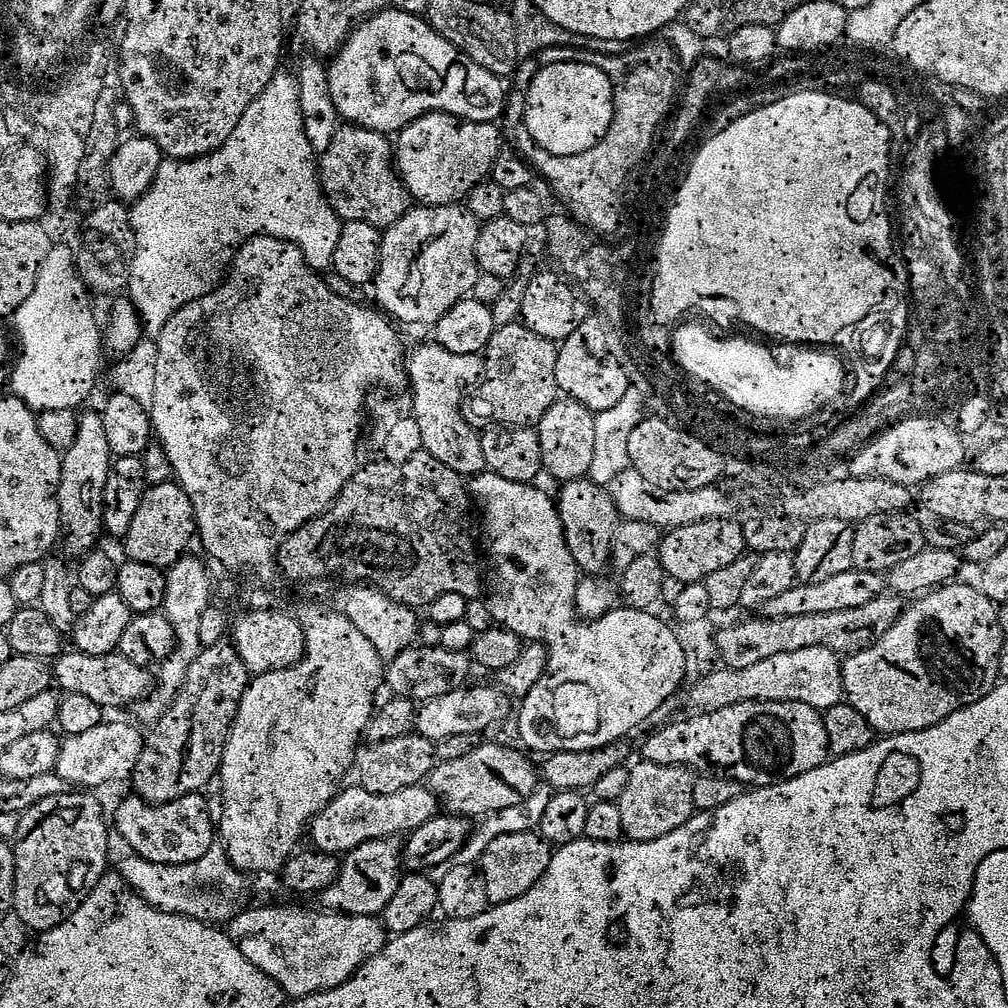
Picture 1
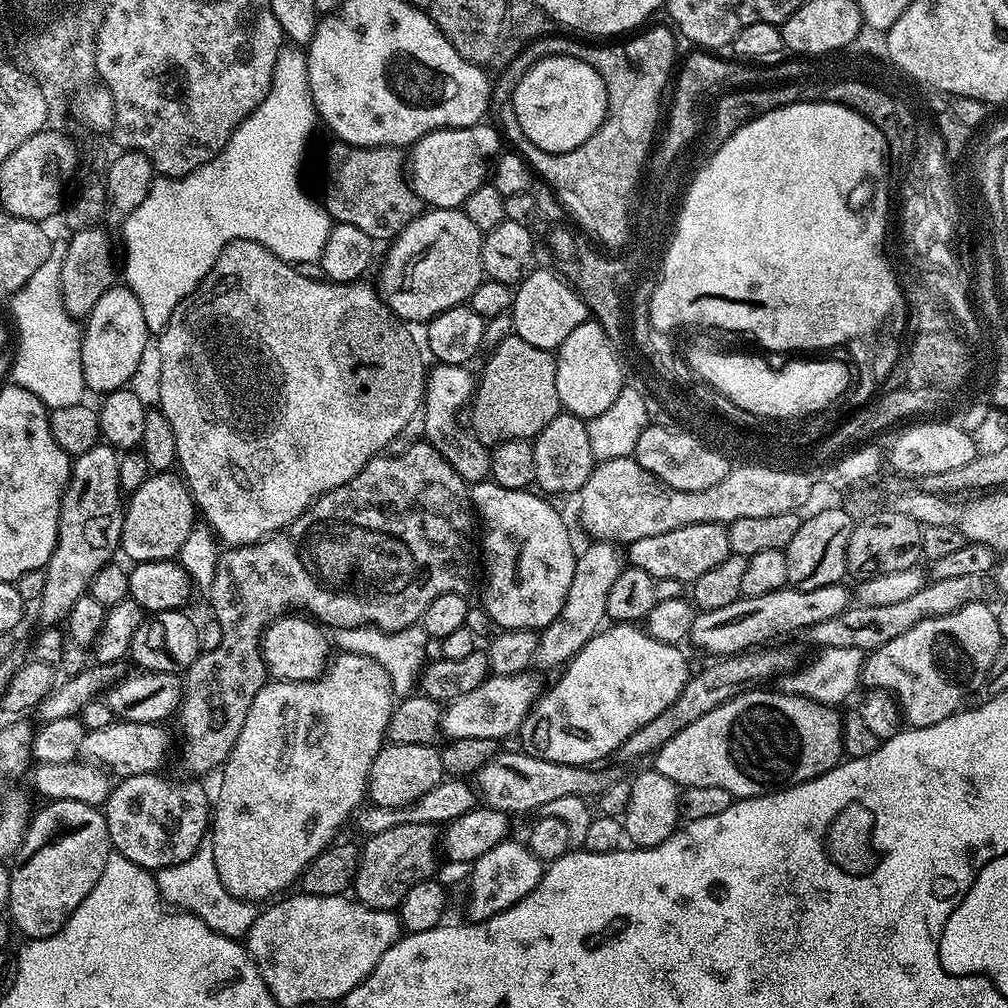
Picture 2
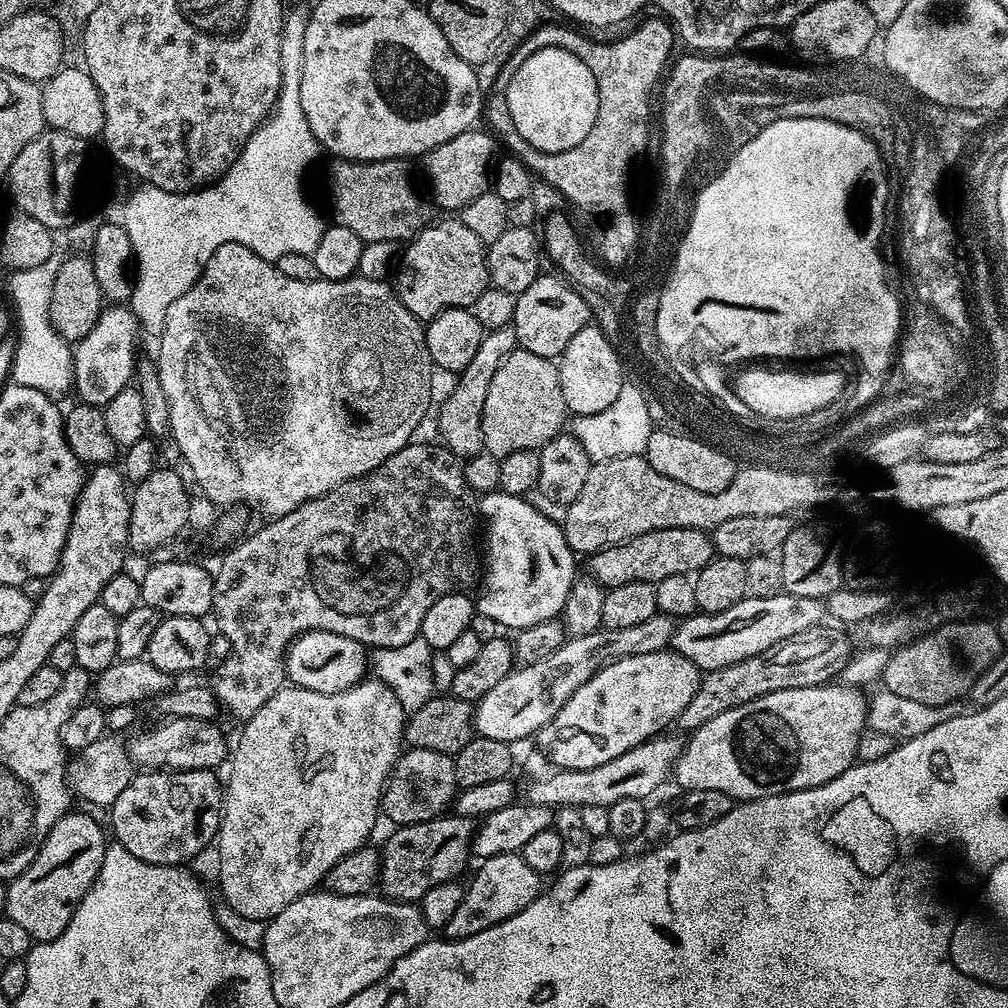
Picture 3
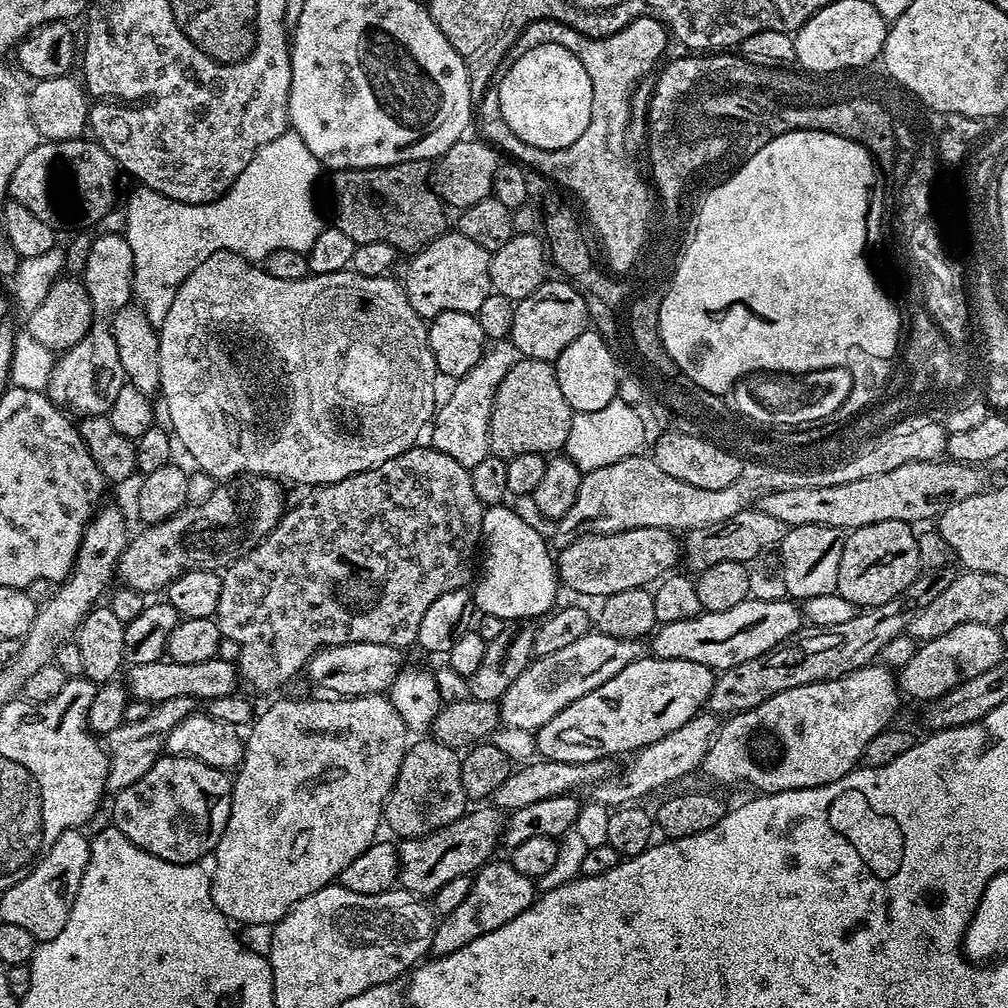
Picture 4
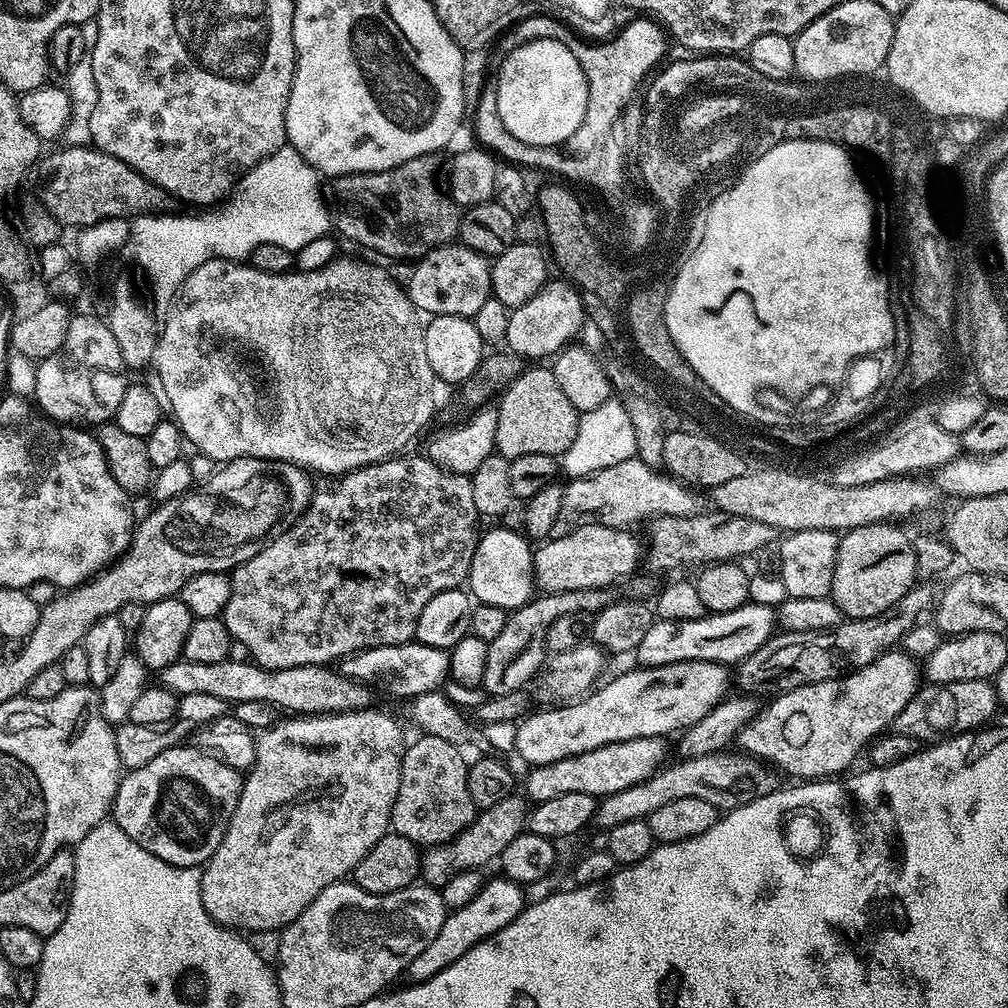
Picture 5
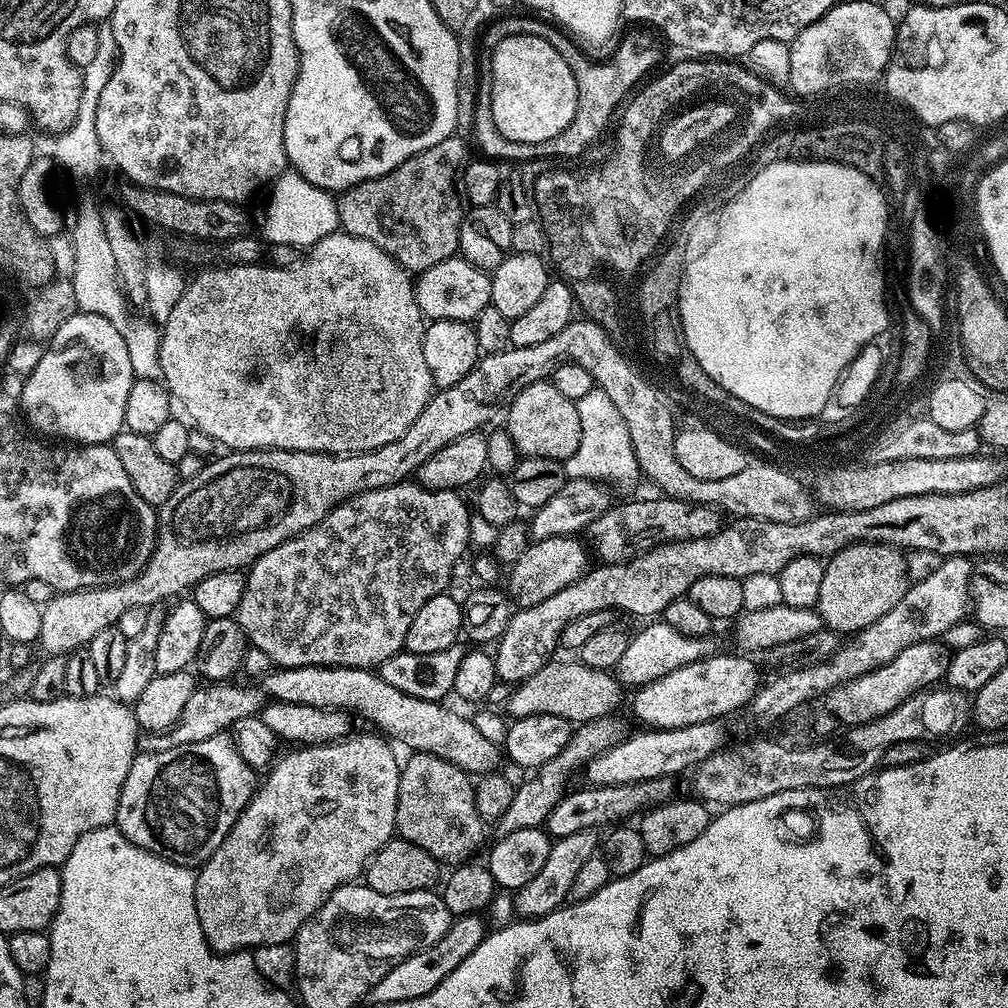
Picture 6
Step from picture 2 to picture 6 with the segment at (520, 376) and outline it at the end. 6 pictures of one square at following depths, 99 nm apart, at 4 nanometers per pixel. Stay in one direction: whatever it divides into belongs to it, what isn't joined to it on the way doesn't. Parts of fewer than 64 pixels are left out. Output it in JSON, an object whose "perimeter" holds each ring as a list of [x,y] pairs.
{"perimeter":[[[539,380],[522,390],[506,410],[508,436],[521,457],[550,458],[561,462],[569,460],[582,442],[582,418],[578,418],[576,401],[566,398],[548,380]]]}

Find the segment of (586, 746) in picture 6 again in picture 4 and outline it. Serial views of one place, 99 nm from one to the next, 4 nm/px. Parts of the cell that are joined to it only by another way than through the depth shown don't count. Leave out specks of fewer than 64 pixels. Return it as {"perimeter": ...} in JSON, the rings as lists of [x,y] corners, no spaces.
{"perimeter":[[[476,806],[465,812],[462,818],[450,822],[450,826],[442,826],[425,836],[410,836],[401,839],[398,844],[400,853],[399,887],[406,892],[414,893],[415,896],[432,898],[435,897],[439,888],[446,886],[446,882],[450,882],[459,876],[472,876],[479,872],[485,864],[493,859],[494,853],[492,851],[495,850],[496,843],[498,845],[501,843],[505,823],[506,816],[501,809],[495,806]]]}

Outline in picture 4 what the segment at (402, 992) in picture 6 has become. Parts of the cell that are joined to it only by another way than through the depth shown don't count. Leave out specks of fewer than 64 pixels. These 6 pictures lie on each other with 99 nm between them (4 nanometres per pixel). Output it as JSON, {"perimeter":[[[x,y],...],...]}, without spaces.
{"perimeter":[[[493,859],[475,873],[470,894],[450,914],[446,914],[436,925],[436,933],[432,939],[431,955],[433,957],[454,954],[454,950],[462,950],[474,938],[482,938],[482,934],[490,934],[490,930],[498,930],[498,926],[506,926],[518,914],[522,914],[537,899],[537,885],[526,874],[522,874],[507,859]]]}

